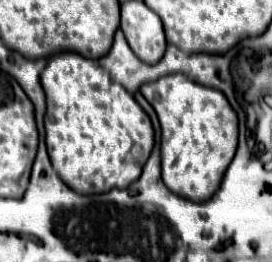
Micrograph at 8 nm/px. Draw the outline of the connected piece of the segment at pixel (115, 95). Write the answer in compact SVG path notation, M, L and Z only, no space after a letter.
M72 52L50 58L46 70L42 72L42 86L48 104L44 118L46 148L54 170L60 174L68 188L80 194L100 194L112 188L126 188L136 178L140 178L144 162L154 148L154 128L148 114L140 110L138 102L132 98L130 92L126 92L124 86L112 82L108 72L104 72L98 62Z

